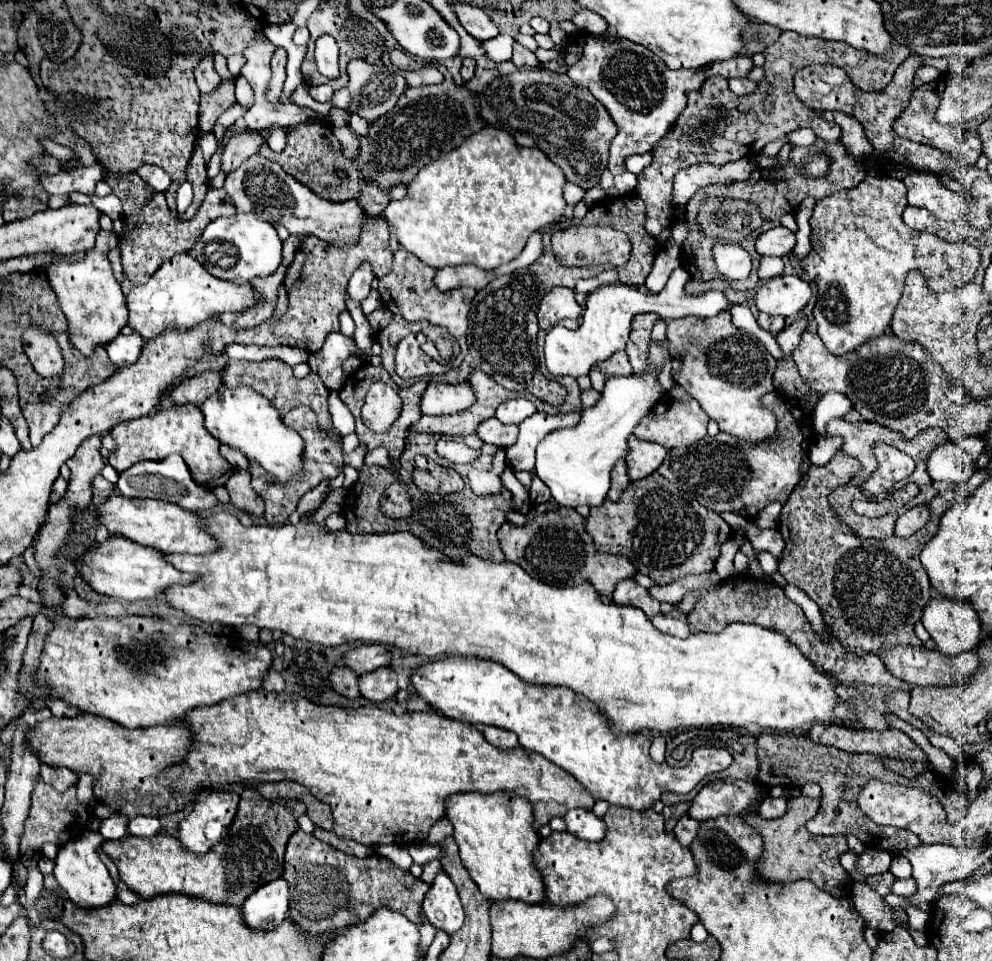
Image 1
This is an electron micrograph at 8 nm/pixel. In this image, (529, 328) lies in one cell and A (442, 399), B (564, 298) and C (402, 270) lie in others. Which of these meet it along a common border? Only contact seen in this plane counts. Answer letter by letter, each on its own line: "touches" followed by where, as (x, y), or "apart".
A: touches (448, 382)
B: touches (543, 297)
C: touches (469, 308)

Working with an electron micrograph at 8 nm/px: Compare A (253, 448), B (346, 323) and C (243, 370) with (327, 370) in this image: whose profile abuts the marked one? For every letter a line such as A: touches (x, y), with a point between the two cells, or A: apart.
A: apart
B: touches (345, 335)
C: touches (321, 380)

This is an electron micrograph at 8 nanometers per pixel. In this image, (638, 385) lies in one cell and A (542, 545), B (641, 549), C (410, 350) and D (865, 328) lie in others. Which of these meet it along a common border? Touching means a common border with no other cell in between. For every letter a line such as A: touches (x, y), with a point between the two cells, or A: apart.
A: touches (561, 504)
B: touches (598, 504)
C: apart
D: apart

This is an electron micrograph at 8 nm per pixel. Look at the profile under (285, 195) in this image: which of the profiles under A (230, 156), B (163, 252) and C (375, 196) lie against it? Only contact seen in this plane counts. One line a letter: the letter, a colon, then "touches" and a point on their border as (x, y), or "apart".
A: touches (242, 162)
B: touches (229, 199)
C: touches (366, 210)

